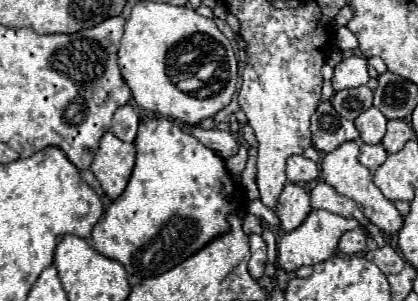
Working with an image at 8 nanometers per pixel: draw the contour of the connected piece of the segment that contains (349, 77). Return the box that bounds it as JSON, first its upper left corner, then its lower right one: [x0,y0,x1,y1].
[332,56,370,92]

